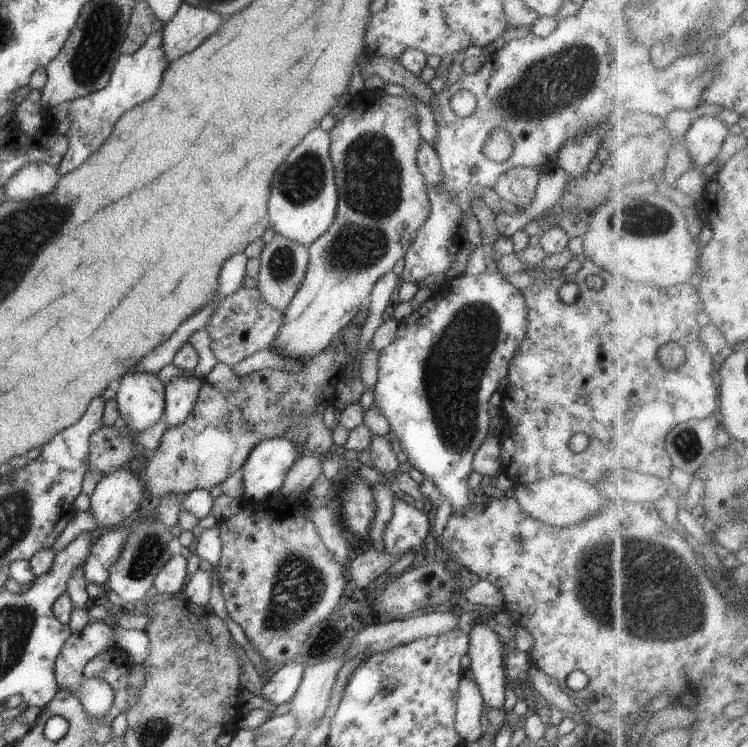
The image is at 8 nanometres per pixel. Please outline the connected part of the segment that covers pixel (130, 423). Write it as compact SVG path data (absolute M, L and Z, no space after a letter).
M129 371L114 400L127 427L143 432L159 422L166 407L164 394L165 386L156 374Z

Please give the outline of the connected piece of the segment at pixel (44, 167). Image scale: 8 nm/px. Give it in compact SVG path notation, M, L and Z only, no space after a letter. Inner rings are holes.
M30 162L24 164L14 176L4 184L4 199L28 201L54 192L60 180L57 168L50 164Z

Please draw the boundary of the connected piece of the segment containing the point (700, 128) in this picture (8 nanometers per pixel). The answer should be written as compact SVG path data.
M718 115L695 119L686 136L686 142L697 167L703 170L720 156L724 142L731 134L731 126Z

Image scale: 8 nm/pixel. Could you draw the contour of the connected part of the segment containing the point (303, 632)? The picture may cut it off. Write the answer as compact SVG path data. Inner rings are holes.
M279 493L274 494L268 500L256 503L243 498L242 510L236 516L231 518L221 519L218 522L219 534L221 537L221 558L219 561L218 576L222 585L223 592L226 598L226 608L230 618L242 627L242 632L246 635L248 642L252 644L252 648L266 661L270 673L280 667L284 667L295 661L300 648L308 639L310 632L330 616L330 612L338 606L340 598L342 598L342 590L345 586L346 566L335 562L333 555L328 552L322 538L319 536L317 529L310 520L312 509L309 503L303 496L297 495L294 498L280 497Z

